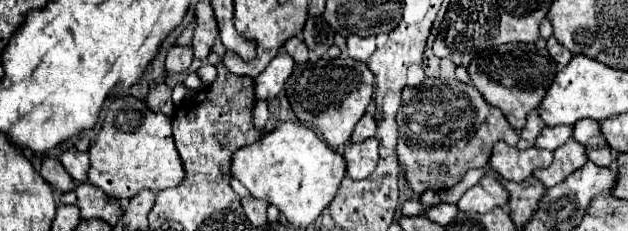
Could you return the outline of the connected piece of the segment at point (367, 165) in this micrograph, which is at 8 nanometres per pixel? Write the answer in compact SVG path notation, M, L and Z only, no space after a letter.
M378 138L364 142L348 142L344 148L344 158L348 160L348 176L362 180L368 178L378 164Z

